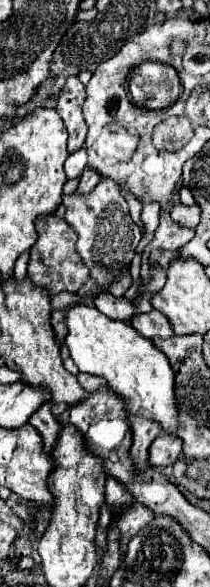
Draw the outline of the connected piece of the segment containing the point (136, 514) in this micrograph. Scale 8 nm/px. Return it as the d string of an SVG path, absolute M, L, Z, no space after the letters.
M134 503L134 507L130 507L130 511L126 511L126 515L122 515L122 519L118 519L118 527L122 527L122 553L126 551L126 543L130 541L130 535L134 535L134 533L138 533L138 529L146 527L146 523L150 523L152 515L154 513L148 507Z

